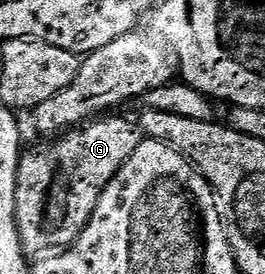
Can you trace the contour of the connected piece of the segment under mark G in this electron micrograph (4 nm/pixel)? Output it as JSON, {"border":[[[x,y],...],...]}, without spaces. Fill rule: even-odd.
{"border":[[[108,117],[85,122],[79,129],[69,130],[53,138],[49,147],[42,148],[40,152],[32,151],[29,155],[27,152],[21,158],[16,190],[16,220],[20,240],[29,256],[40,257],[57,249],[71,247],[86,229],[106,185],[110,185],[118,169],[122,169],[122,165],[126,165],[126,161],[134,157],[138,145],[144,143],[146,136],[140,130],[139,122],[106,118]]]}

